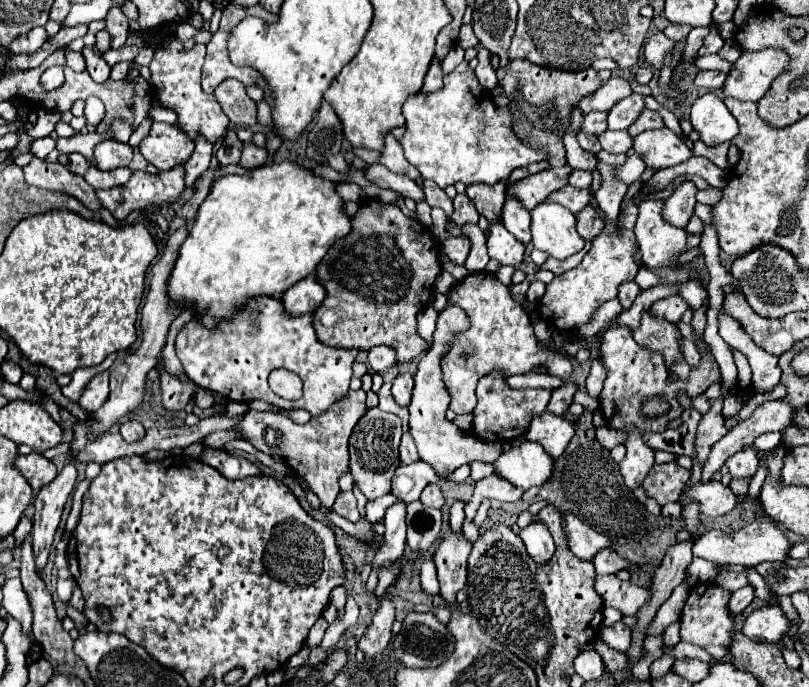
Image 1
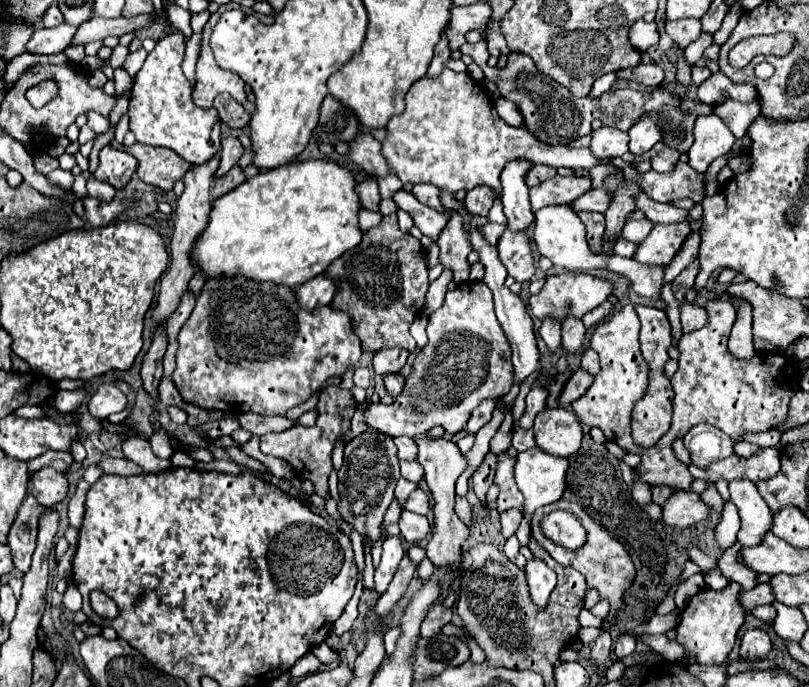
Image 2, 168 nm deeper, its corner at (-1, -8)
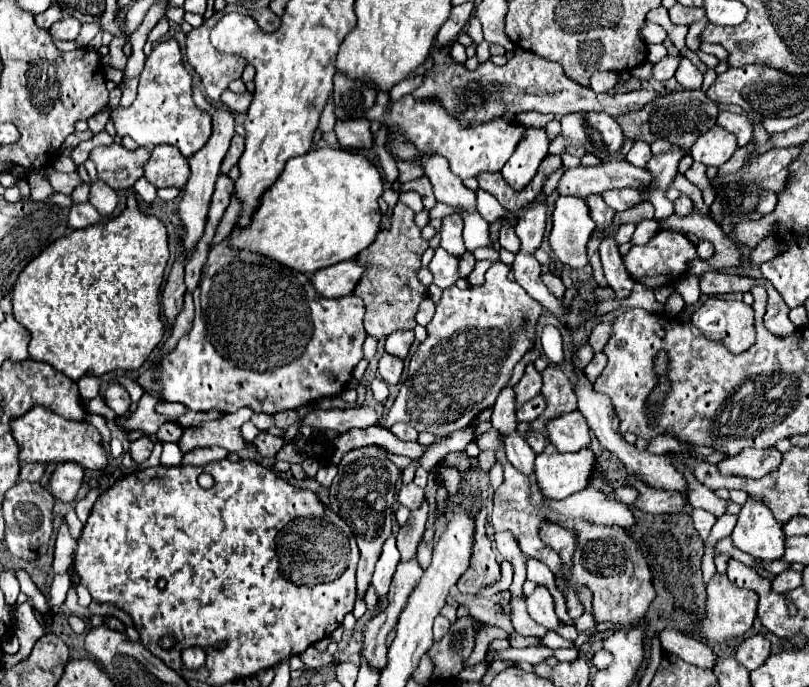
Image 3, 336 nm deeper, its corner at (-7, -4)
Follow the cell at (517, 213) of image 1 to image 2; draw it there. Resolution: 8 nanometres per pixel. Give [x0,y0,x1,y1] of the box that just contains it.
[501,160,535,230]

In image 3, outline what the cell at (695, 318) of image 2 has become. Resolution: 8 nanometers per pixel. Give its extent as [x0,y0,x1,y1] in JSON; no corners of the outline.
[691,296,755,354]

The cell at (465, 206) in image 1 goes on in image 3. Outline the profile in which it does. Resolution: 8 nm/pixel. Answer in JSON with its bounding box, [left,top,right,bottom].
[429,250,459,290]

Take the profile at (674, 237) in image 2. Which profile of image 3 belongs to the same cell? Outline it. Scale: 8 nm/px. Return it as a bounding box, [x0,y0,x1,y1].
[623,230,697,288]

